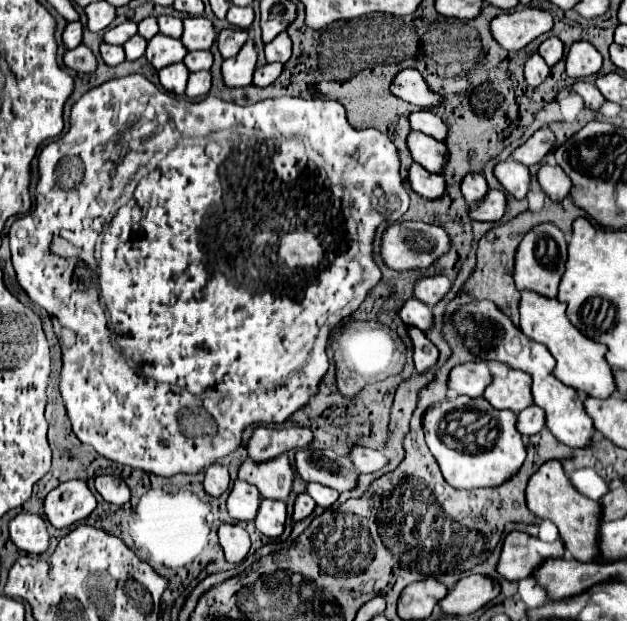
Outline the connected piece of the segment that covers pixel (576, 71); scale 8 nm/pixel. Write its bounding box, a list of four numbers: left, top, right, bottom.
[567,40,603,80]

